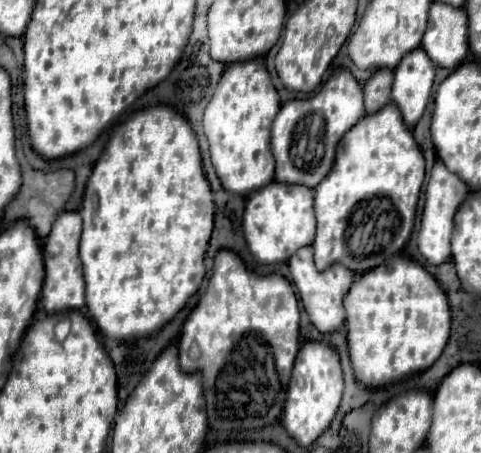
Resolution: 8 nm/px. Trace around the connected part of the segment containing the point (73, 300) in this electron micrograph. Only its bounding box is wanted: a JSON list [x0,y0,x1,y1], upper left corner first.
[41,211,85,315]

